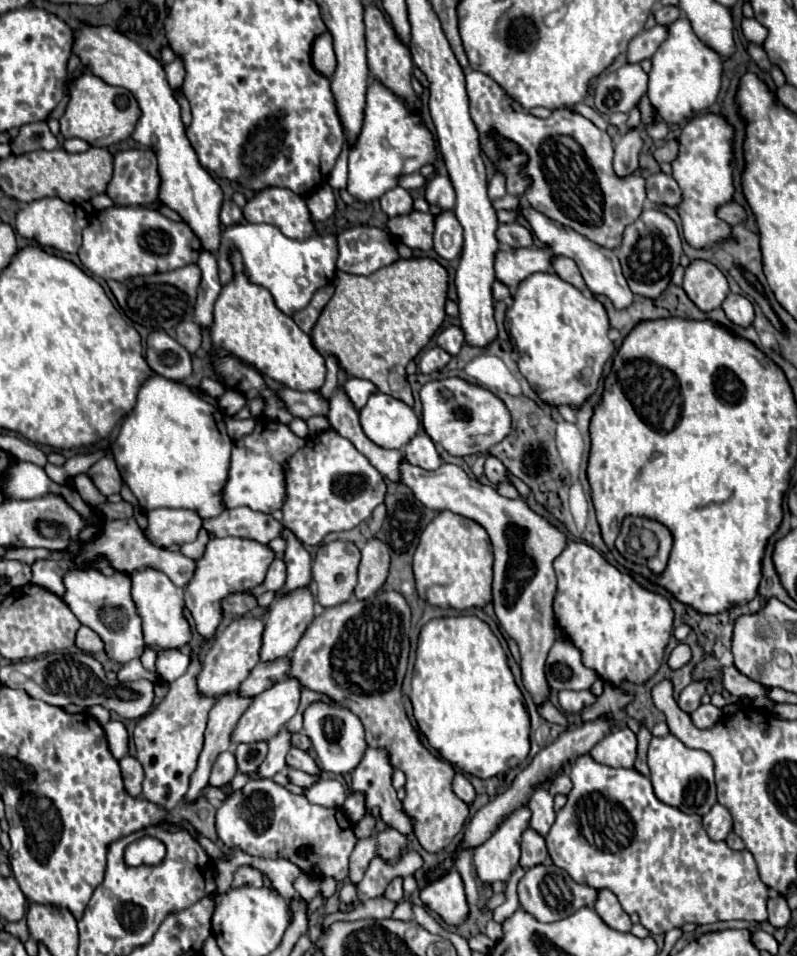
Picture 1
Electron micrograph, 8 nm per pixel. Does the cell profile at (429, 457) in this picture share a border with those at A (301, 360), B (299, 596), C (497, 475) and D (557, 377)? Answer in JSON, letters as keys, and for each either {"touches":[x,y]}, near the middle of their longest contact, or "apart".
{"A":"apart","B":"apart","C":"apart","D":"apart"}

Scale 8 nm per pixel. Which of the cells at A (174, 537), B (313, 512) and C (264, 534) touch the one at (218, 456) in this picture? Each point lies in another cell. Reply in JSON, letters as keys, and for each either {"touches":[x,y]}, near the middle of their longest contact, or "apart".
{"A":{"touches":[177,508]},"B":"apart","C":{"touches":[213,517]}}

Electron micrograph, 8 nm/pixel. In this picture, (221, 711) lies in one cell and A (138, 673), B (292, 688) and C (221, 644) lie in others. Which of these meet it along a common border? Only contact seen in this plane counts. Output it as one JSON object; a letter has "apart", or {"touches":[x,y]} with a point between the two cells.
{"A":"apart","B":{"touches":[237,722]},"C":{"touches":[227,693]}}

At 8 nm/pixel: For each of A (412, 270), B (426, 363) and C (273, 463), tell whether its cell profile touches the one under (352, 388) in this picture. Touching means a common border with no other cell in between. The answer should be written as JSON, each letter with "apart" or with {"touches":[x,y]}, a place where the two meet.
{"A":{"touches":[366,379]},"B":"apart","C":"apart"}

